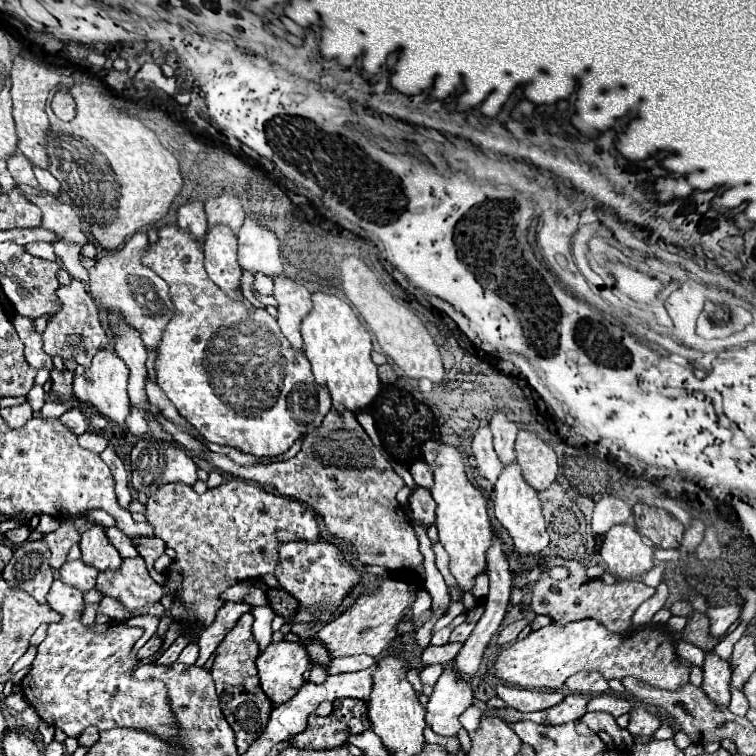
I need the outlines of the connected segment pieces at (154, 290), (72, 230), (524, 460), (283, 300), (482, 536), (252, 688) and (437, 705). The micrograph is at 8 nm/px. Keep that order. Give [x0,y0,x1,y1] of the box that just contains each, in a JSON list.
[[89,232,175,356],[29,196,89,246],[515,430,559,492],[273,276,313,352],[425,442,493,590],[211,612,271,754],[427,664,471,736]]

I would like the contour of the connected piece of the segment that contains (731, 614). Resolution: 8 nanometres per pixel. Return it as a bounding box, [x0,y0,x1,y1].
[707,606,739,626]

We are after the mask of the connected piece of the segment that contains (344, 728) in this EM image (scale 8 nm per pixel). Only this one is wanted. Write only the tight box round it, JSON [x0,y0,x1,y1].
[289,698,369,750]

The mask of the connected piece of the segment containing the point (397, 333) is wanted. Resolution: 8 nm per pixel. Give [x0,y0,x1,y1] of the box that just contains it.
[341,256,445,384]

